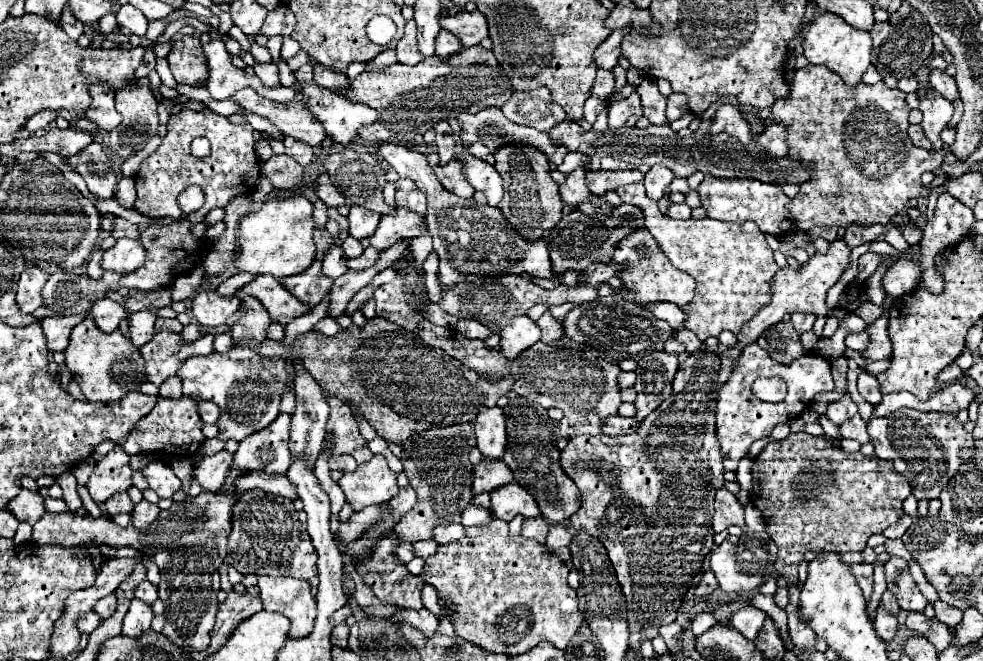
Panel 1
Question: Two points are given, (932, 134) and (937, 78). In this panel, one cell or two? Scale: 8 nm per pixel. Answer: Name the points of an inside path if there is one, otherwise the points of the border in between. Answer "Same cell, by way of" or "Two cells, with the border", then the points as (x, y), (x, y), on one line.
Two cells, with the border (929, 85), (933, 92), (951, 101), (954, 106), (954, 114), (949, 122), (949, 126)

